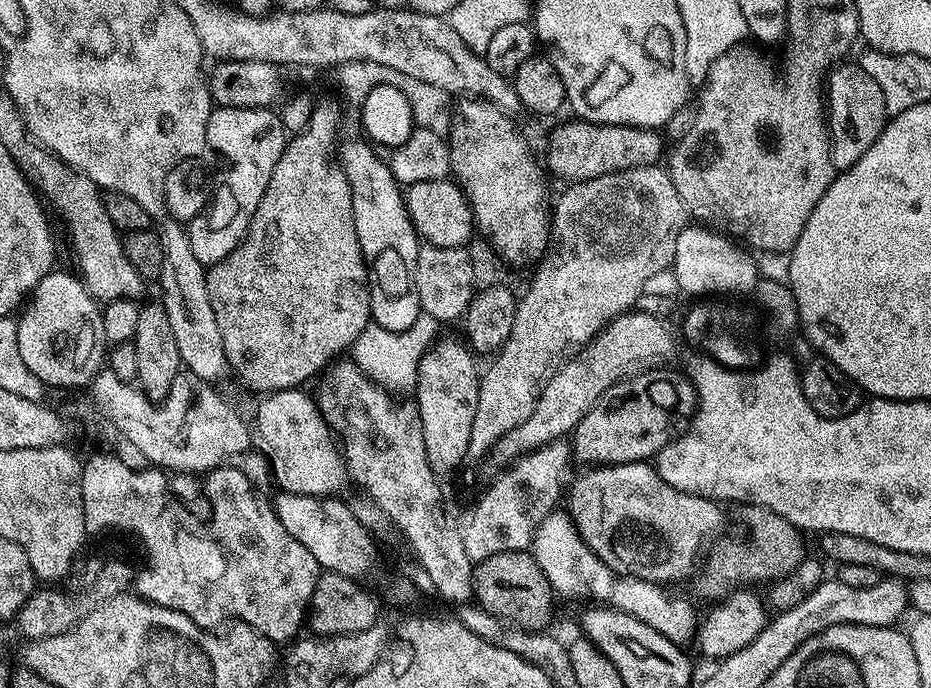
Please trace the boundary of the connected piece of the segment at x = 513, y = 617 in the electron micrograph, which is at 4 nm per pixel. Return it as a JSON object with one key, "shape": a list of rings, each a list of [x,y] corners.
{"shape":[[[527,551],[503,552],[479,561],[472,569],[472,590],[478,607],[505,624],[525,628],[527,632],[544,632],[552,620],[552,587]]]}

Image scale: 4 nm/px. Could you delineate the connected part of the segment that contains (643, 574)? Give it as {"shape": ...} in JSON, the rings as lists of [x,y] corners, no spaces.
{"shape":[[[648,462],[589,467],[573,484],[571,481],[566,492],[566,504],[567,500],[566,511],[572,518],[572,524],[596,559],[614,573],[661,586],[676,584],[695,566],[697,569],[705,551],[704,543],[712,539],[715,541],[721,535],[720,527],[724,524],[721,505],[717,501],[674,490],[674,486],[662,482],[655,467]]]}

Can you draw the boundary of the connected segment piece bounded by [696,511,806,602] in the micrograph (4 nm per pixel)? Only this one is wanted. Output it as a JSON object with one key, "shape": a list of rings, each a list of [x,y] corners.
{"shape":[[[761,511],[756,515],[760,516],[753,518],[752,525],[748,528],[748,537],[746,537],[745,540],[726,541],[721,539],[719,543],[715,545],[717,548],[714,549],[712,553],[710,553],[711,551],[707,553],[707,556],[709,555],[708,561],[706,561],[706,556],[702,564],[702,570],[704,566],[704,573],[696,580],[696,592],[698,595],[709,596],[709,601],[712,602],[719,601],[729,593],[747,589],[749,586],[756,586],[752,584],[760,584],[763,580],[766,580],[765,582],[779,580],[781,577],[788,575],[788,572],[794,570],[801,560],[805,558],[806,551],[804,551],[803,540],[805,537],[802,535],[801,529],[786,522],[781,516],[773,515],[772,512]]]}

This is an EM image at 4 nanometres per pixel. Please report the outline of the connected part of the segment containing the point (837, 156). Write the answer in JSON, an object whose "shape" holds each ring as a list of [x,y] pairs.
{"shape":[[[844,62],[833,67],[826,77],[826,119],[828,121],[830,158],[838,170],[852,168],[854,162],[858,162],[858,158],[862,158],[862,154],[866,154],[866,150],[870,150],[870,146],[874,146],[874,142],[880,137],[885,124],[890,119],[886,110],[886,98],[882,98],[882,90],[879,88],[878,82],[874,82],[874,78],[870,78],[870,74],[866,74],[866,70],[862,70],[859,63],[848,63]]]}

